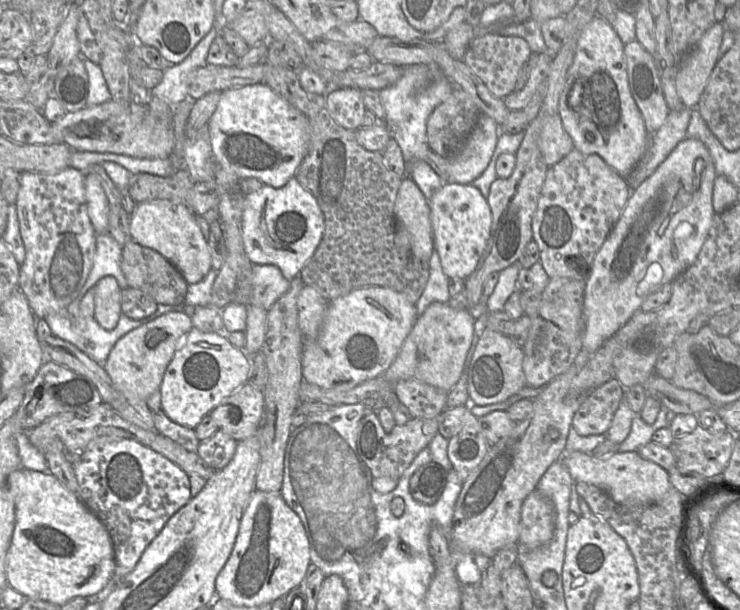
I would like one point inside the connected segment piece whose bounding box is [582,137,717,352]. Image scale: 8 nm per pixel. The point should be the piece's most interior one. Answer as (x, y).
(659, 234)

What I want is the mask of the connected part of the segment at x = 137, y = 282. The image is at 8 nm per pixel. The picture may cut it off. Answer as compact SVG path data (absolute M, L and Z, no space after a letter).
M133 240L122 248L121 269L128 287L148 294L158 305L182 306L188 288L188 283L181 273L161 254L155 250L143 247Z

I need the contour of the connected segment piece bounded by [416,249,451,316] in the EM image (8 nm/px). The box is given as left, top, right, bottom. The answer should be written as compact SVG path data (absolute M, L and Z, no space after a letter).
M434 249L429 261L429 278L416 304L418 316L421 315L432 302L448 303L451 298L448 282L449 277L443 272L438 252Z

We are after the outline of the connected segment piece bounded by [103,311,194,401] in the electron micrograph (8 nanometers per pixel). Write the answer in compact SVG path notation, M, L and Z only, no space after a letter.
M170 311L161 316L141 320L143 326L126 333L111 349L103 364L115 387L125 395L146 398L159 390L165 370L187 333L194 327L191 318L182 311Z

